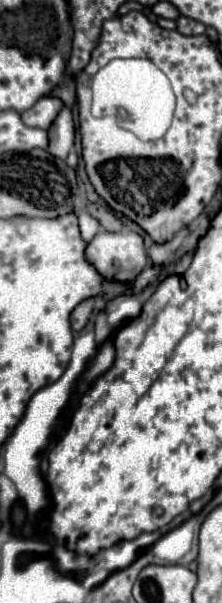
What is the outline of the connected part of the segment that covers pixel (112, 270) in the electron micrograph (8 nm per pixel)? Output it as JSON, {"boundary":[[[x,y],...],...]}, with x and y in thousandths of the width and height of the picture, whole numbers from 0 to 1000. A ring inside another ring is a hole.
{"boundary":[[[450,383],[387,410],[387,426],[477,459],[595,466],[658,439],[667,420],[649,396],[622,386]]]}

